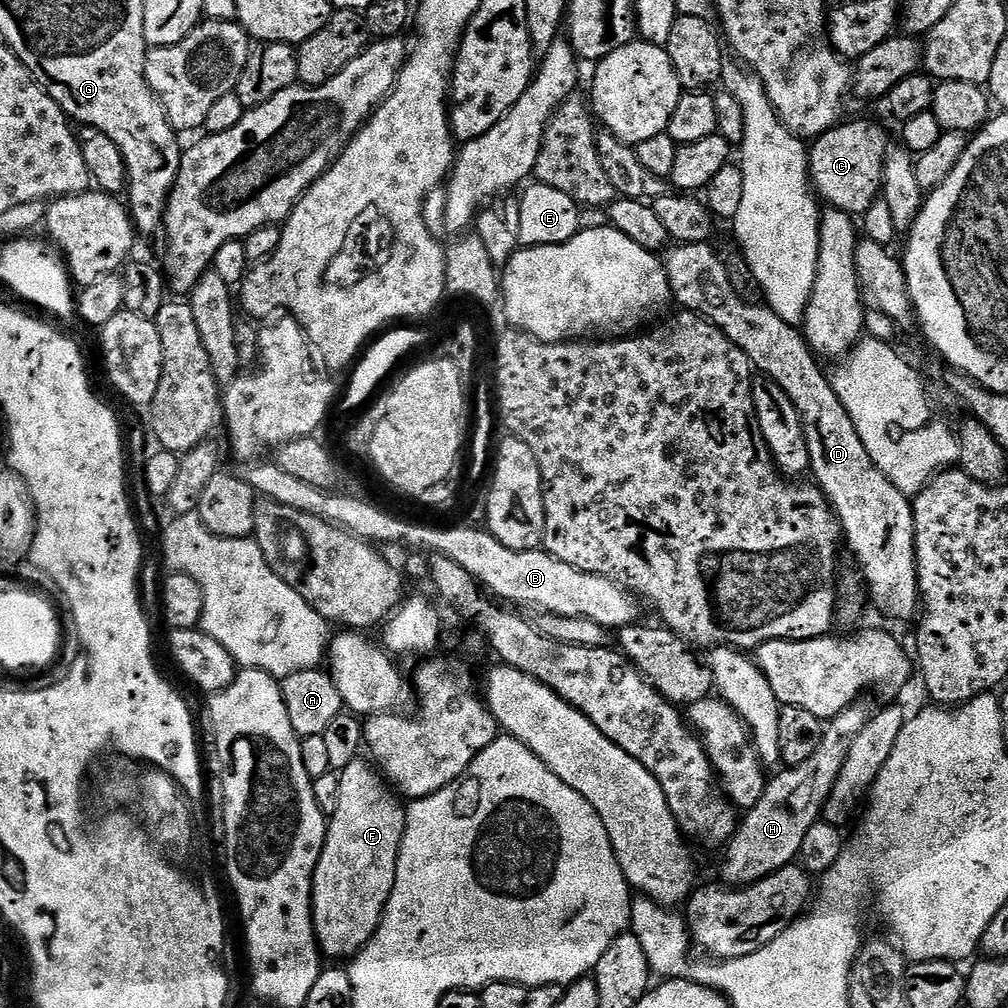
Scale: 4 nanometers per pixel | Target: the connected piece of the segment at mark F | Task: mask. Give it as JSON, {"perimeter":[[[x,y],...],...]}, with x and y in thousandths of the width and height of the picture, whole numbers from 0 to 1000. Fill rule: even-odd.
{"perimeter":[[[357,756],[340,763],[335,782],[337,803],[328,807],[324,835],[310,876],[310,895],[316,906],[315,936],[329,948],[356,944],[363,933],[361,921],[369,923],[376,918],[393,878],[401,821],[405,817],[402,799],[393,795],[394,787],[384,777],[365,778],[364,772],[357,770],[360,766]]]}

